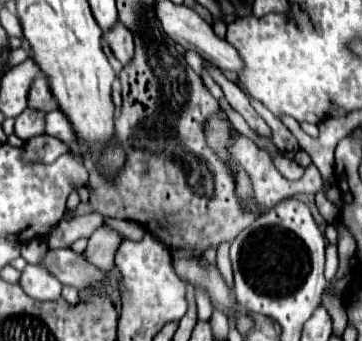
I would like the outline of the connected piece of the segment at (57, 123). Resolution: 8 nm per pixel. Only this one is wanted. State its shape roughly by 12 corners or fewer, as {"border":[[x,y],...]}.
{"border":[[60,110],[46,114],[46,134],[74,144],[70,120]]}

